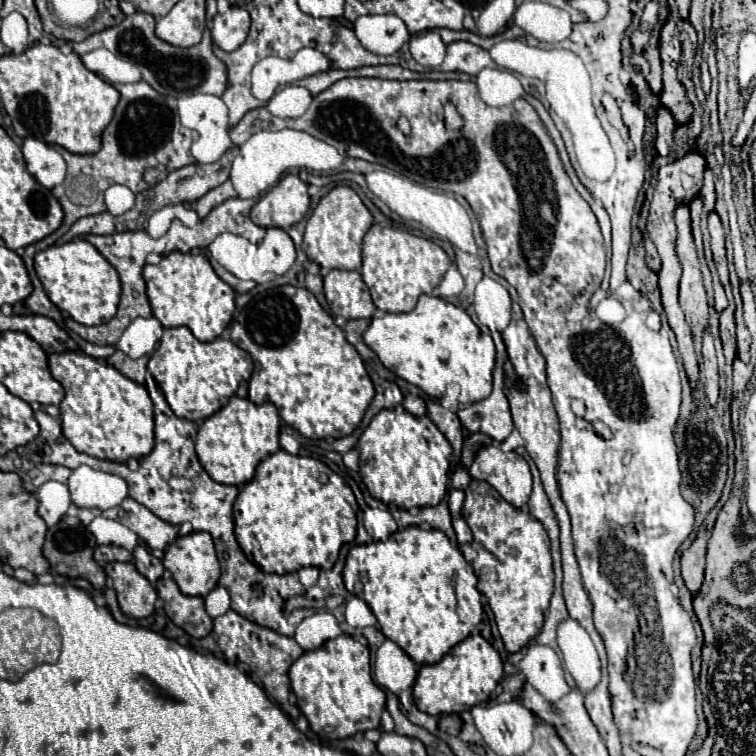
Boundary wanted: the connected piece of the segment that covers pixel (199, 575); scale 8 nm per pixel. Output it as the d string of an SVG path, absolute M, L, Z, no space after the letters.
M192 532L192 534L186 534L186 536L178 536L166 548L166 556L164 556L162 562L164 562L166 570L172 574L172 578L176 580L182 594L204 598L218 584L220 564L218 564L218 558L216 558L212 536L208 532Z

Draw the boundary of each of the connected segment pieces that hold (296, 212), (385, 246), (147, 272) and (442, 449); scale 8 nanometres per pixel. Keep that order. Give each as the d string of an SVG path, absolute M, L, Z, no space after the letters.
M286 174L268 194L264 194L252 208L250 218L262 228L284 228L300 222L308 212L308 186L294 174Z
M372 224L362 246L362 278L376 308L384 312L410 312L420 294L430 294L450 268L448 254L434 242L396 228Z
M174 250L162 256L160 264L146 264L142 270L146 282L146 294L154 312L154 318L164 328L186 326L202 342L216 340L232 320L234 290L218 278L204 254L184 254Z
M380 410L368 428L362 432L358 444L360 452L360 474L370 490L370 494L386 504L394 504L402 510L410 510L414 506L436 506L448 492L448 480L454 470L454 450L448 438L438 430L438 426L430 420L430 416L414 416L410 412L396 414L394 410Z

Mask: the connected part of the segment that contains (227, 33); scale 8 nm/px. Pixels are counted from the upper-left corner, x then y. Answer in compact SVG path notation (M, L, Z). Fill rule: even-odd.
M230 6L228 12L216 14L212 22L212 42L224 52L234 52L246 40L250 30L250 16L240 6Z

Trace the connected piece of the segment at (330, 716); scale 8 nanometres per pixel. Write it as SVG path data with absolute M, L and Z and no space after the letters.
M340 634L338 638L332 638L332 640L324 642L318 650L304 652L290 668L290 682L292 682L294 694L298 696L298 706L300 706L302 714L308 718L310 728L316 734L318 732L326 734L324 728L332 726L334 730L328 732L326 736L330 736L330 738L348 738L348 736L354 736L356 732L366 732L370 728L380 726L380 714L382 714L384 704L386 704L386 694L372 680L368 646L364 646L362 642L354 640L348 634Z

